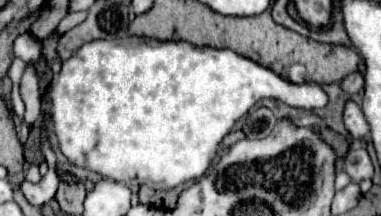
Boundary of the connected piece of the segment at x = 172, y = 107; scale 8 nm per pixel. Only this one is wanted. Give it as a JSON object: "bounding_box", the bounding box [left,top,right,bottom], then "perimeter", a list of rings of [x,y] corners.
{"bounding_box":[45,36,329,189],"perimeter":[[[136,36],[112,40],[99,39],[81,45],[79,51],[73,57],[63,61],[61,71],[51,81],[51,85],[47,87],[45,97],[49,101],[47,115],[51,117],[53,133],[57,135],[59,149],[67,157],[67,161],[71,165],[89,169],[89,171],[93,171],[93,173],[97,173],[97,175],[101,175],[105,179],[111,177],[113,181],[121,181],[121,183],[127,183],[127,185],[143,185],[143,181],[145,181],[153,189],[171,189],[171,187],[177,187],[177,185],[181,185],[185,181],[199,179],[209,169],[209,165],[211,165],[211,161],[215,157],[215,149],[221,143],[221,139],[231,131],[233,123],[239,117],[243,117],[251,109],[251,105],[255,105],[259,99],[273,97],[273,99],[279,99],[279,101],[287,103],[289,107],[297,107],[297,109],[323,109],[327,105],[327,101],[329,101],[327,93],[321,89],[321,85],[317,85],[317,83],[301,83],[301,85],[291,83],[291,81],[283,79],[281,75],[277,75],[275,71],[265,69],[259,63],[255,63],[255,61],[251,61],[247,57],[241,57],[241,55],[229,51],[229,49],[197,47],[197,45],[191,45],[191,43],[185,43],[185,41],[177,41],[177,43],[175,41],[155,41],[155,39],[147,41],[146,38]]]}

